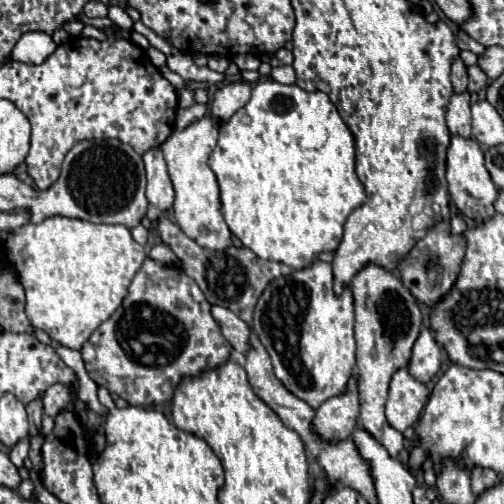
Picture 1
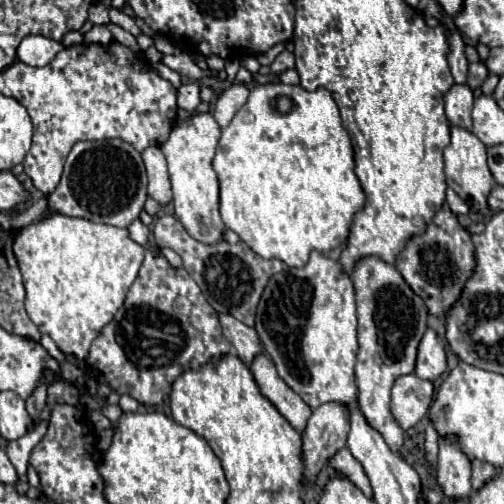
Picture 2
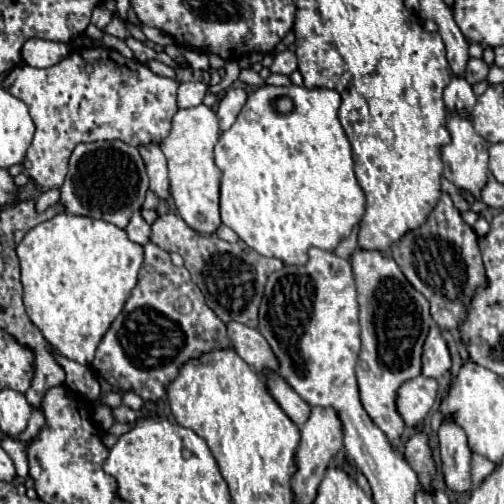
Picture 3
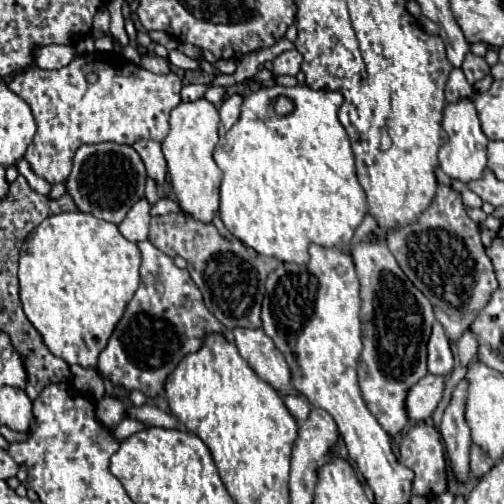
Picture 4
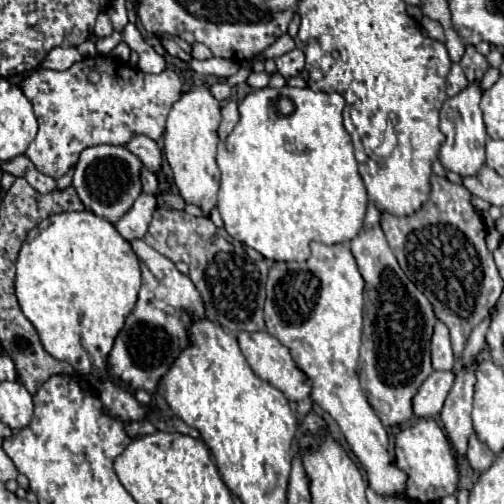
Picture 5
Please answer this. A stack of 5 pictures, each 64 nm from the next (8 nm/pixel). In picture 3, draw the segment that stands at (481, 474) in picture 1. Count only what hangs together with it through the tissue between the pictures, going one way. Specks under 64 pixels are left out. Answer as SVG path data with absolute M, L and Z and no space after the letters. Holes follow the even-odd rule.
M472 454L472 486L476 488L488 474L492 474L494 468L496 468L496 464L490 462L488 458Z

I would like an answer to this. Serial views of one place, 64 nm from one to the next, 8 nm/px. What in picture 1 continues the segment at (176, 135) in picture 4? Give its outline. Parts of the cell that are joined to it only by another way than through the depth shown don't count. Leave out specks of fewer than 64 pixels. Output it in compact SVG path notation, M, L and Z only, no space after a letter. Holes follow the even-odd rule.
M202 116L200 120L192 122L188 128L174 132L168 140L160 146L168 164L168 174L174 184L176 200L174 200L174 218L182 232L196 240L202 248L208 250L224 250L232 246L232 232L228 230L222 210L220 210L220 196L218 196L218 182L214 172L208 166L208 156L218 140L218 124L210 116Z

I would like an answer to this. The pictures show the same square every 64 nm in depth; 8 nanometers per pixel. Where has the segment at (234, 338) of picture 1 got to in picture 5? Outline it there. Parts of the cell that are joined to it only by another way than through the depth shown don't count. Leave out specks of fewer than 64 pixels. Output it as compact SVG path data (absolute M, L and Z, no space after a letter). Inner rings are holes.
M240 332L238 344L240 344L240 350L242 350L246 362L256 372L256 376L260 376L262 380L276 386L290 402L300 402L310 396L310 384L306 382L304 374L294 366L288 348L282 346L274 336L270 336L268 332Z

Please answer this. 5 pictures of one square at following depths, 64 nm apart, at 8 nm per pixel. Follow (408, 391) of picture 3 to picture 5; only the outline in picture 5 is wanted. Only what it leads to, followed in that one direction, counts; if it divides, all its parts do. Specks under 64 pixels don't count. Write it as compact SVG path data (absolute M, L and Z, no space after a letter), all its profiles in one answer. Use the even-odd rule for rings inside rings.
M432 372L432 376L428 376L428 380L424 380L424 384L418 388L416 396L412 398L414 416L418 416L418 418L438 416L452 384L454 384L452 372Z

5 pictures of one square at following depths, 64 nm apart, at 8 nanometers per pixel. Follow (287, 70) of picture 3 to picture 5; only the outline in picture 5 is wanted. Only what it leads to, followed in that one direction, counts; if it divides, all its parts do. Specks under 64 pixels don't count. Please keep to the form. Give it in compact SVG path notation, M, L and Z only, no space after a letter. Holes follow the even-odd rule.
M294 48L292 52L286 52L280 58L276 58L276 68L278 68L278 74L282 74L284 78L298 76L304 70L304 54L302 54L302 50Z

